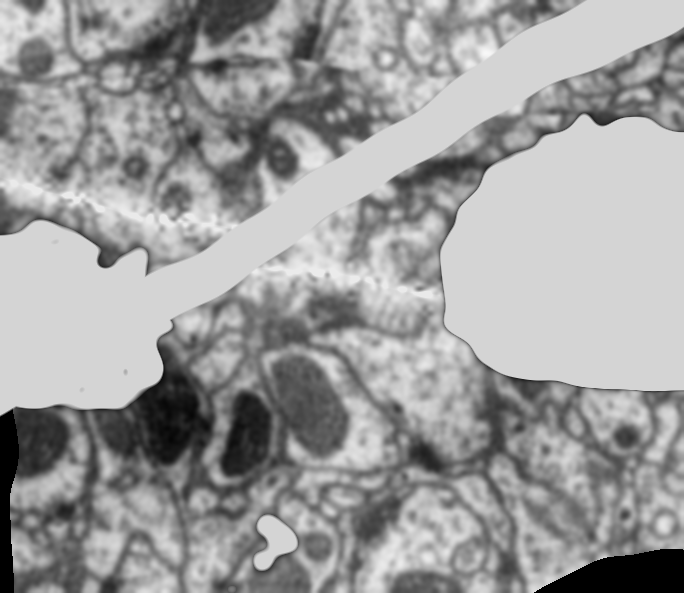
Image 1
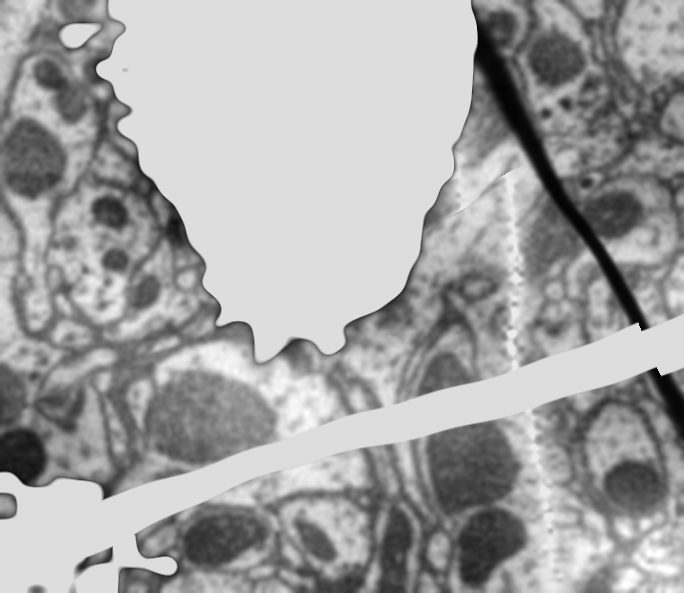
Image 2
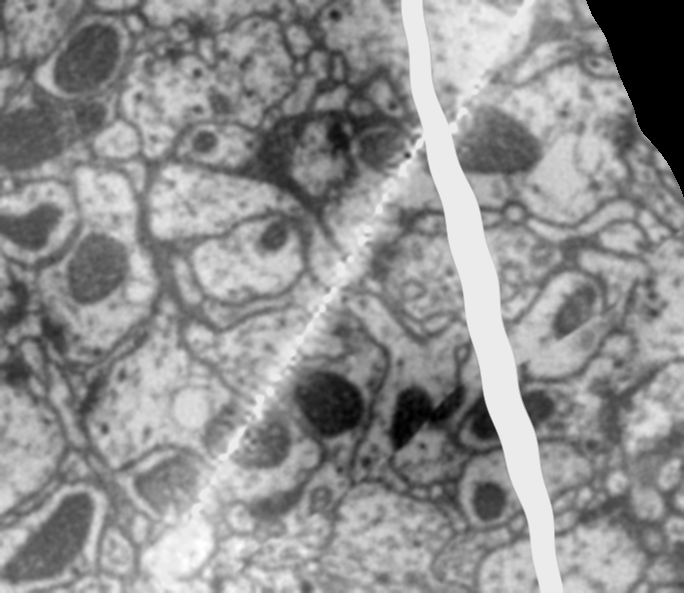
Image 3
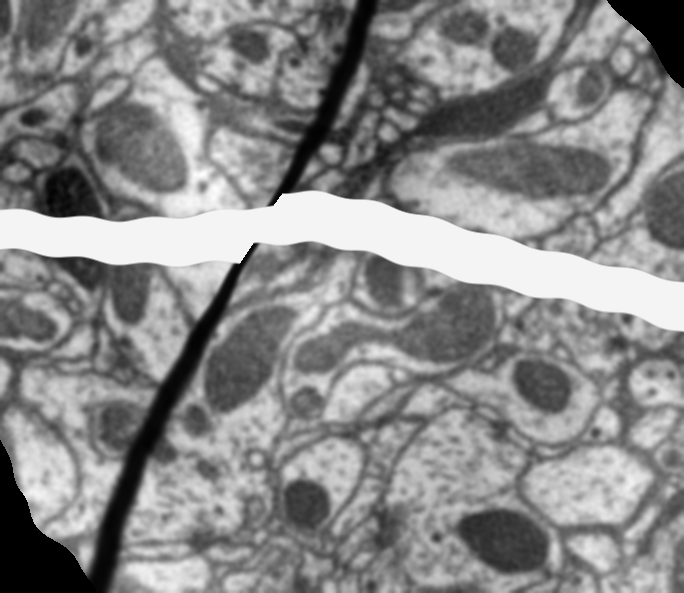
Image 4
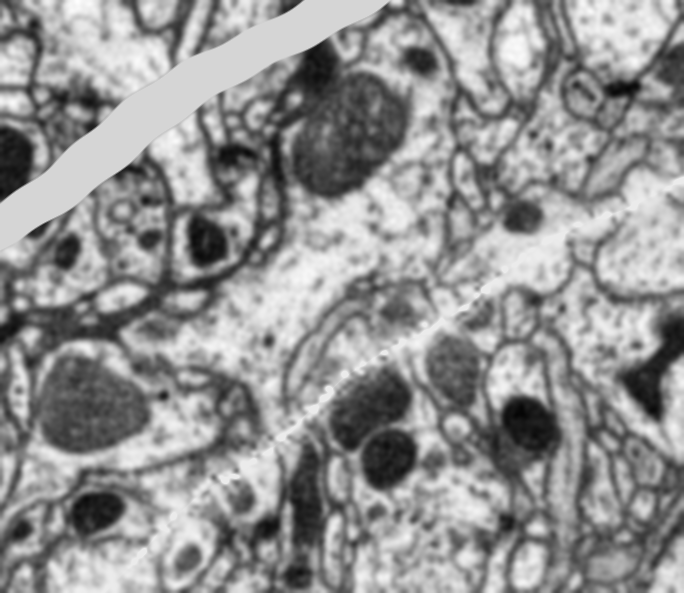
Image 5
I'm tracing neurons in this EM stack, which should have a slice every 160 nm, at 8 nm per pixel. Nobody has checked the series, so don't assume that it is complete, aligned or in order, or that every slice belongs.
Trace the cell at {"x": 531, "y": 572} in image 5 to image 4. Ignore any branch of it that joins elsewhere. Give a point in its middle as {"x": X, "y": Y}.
{"x": 171, "y": 578}

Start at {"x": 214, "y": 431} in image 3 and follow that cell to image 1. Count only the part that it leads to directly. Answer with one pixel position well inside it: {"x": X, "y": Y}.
{"x": 437, "y": 386}

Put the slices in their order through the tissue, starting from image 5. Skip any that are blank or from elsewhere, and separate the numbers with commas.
5, 2, 4, 1, 3

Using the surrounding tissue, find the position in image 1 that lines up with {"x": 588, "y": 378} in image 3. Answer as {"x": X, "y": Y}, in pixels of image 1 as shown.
{"x": 519, "y": 22}

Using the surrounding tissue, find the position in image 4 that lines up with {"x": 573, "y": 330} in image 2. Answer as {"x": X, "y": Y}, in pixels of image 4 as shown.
{"x": 376, "y": 403}

